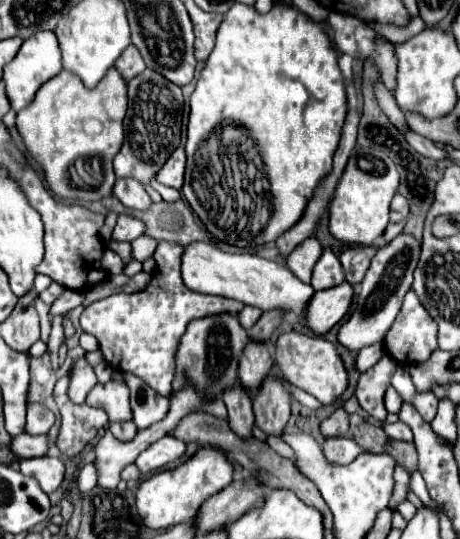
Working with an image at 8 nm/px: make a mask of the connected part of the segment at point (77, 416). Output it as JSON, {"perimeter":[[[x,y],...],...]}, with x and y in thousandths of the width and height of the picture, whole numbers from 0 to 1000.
{"perimeter":[[[148,699],[126,703],[117,718],[117,744],[135,770],[135,788],[122,811],[122,826],[139,848],[174,844],[200,814],[213,811],[213,796],[230,788],[235,774],[222,759],[204,759],[196,751],[161,751],[148,733]]]}

